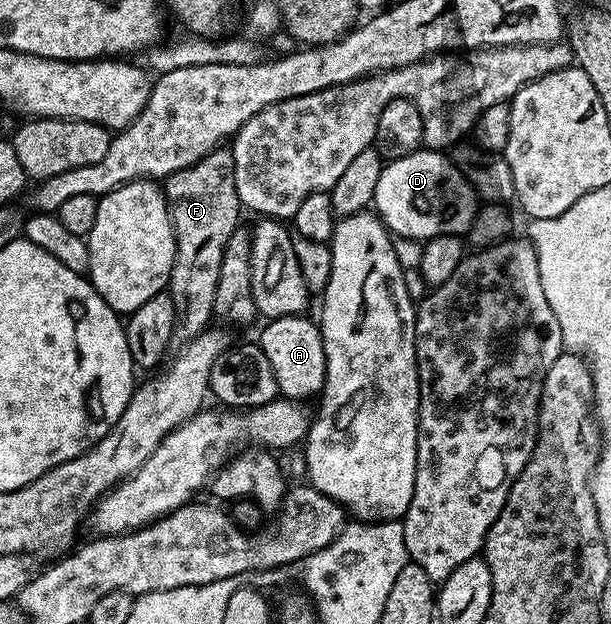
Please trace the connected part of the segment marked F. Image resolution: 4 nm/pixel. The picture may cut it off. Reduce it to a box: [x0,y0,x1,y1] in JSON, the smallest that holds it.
[163,148,242,344]

